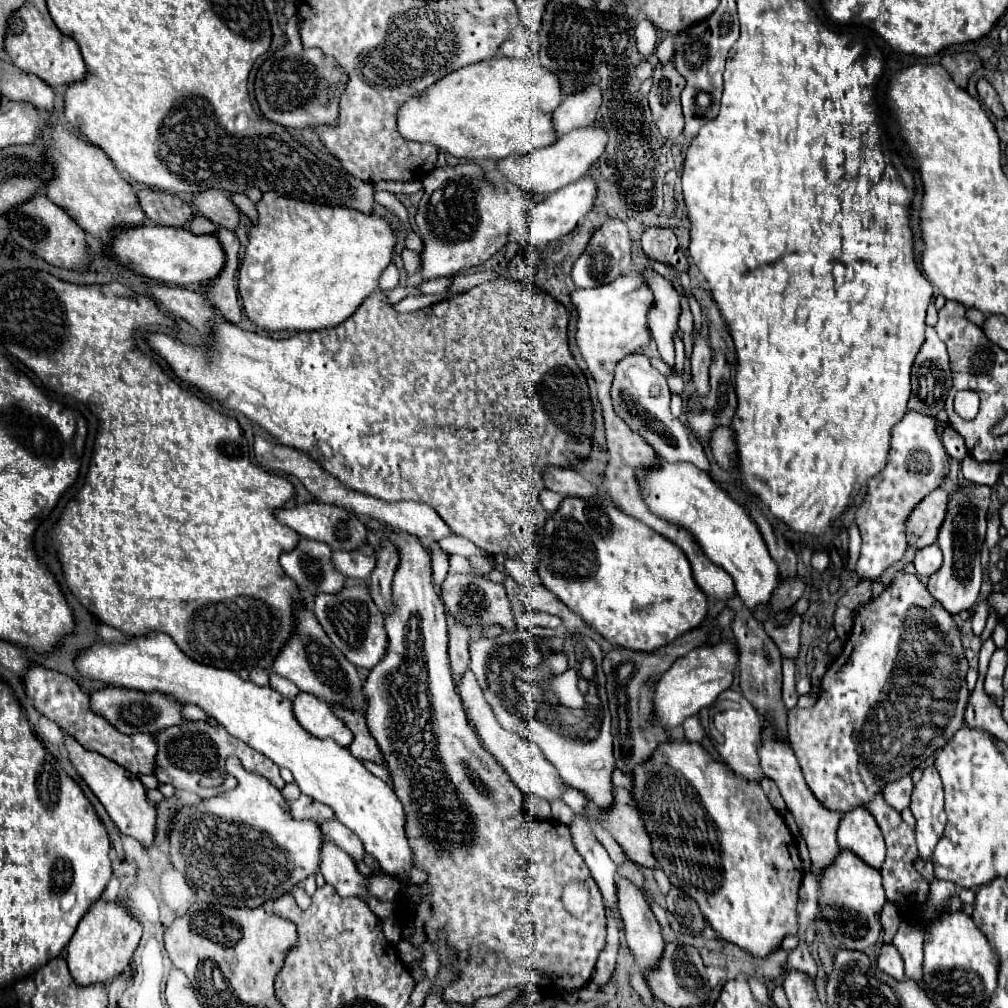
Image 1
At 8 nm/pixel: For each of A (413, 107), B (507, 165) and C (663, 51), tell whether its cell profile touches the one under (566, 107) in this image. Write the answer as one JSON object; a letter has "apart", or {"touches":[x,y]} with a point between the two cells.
{"A":{"touches":[552,118]},"B":{"touches":[576,128]},"C":"apart"}

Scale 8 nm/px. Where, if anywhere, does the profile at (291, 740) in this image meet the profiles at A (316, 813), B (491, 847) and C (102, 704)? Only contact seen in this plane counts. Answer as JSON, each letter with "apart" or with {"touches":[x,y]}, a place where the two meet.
{"A":{"touches":[320,802]},"B":{"touches":[405,824]},"C":{"touches":[148,692]}}

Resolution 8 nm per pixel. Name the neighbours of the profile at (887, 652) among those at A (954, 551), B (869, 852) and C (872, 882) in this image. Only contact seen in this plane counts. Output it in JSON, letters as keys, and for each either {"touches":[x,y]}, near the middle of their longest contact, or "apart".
{"A":{"touches":[938,601]},"B":{"touches":[877,826]},"C":{"touches":[883,885]}}

